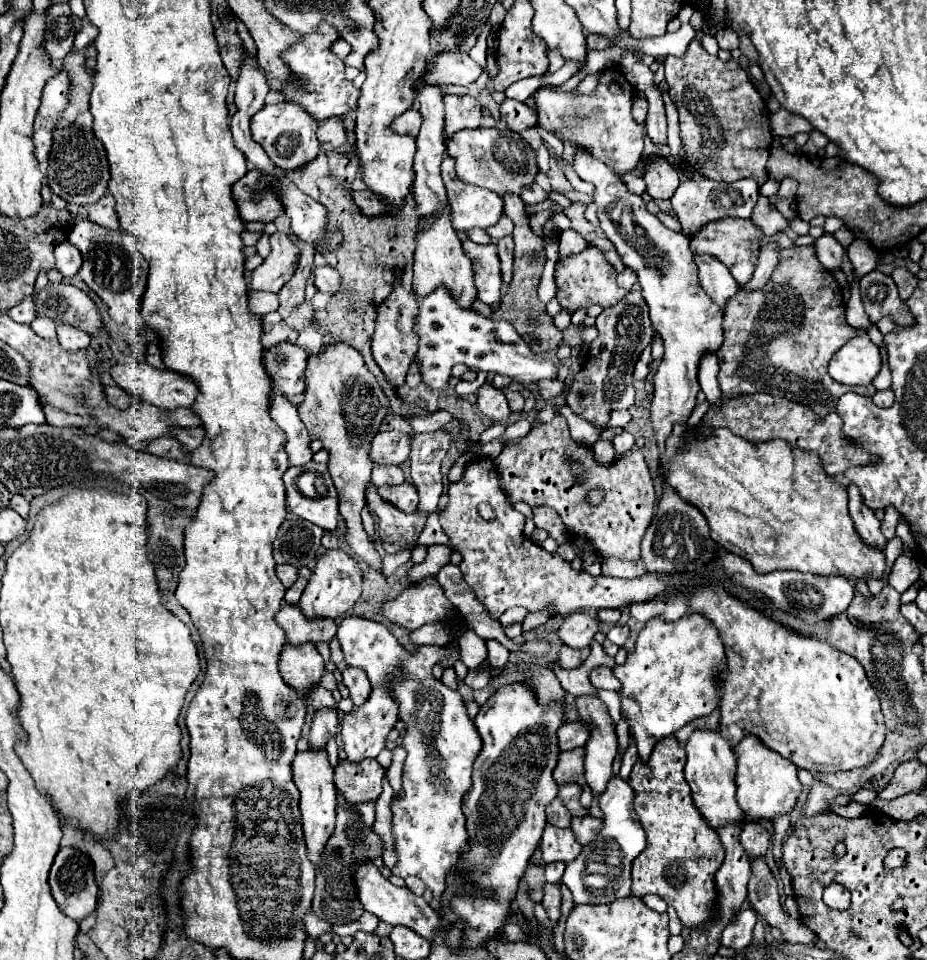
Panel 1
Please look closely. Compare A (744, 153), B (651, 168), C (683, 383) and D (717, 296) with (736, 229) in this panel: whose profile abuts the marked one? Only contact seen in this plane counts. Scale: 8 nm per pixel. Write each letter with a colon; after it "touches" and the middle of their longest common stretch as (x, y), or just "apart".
A: apart
B: apart
C: touches (690, 247)
D: touches (723, 263)

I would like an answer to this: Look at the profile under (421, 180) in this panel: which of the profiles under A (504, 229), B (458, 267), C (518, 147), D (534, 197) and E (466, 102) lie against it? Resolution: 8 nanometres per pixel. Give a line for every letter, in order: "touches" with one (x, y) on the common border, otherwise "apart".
A: apart
B: touches (436, 215)
C: touches (445, 146)
D: apart
E: touches (443, 116)

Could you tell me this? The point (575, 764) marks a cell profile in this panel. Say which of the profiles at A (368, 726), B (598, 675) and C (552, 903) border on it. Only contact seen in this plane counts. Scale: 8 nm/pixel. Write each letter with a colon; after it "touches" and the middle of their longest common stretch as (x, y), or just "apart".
A: apart
B: apart
C: apart

